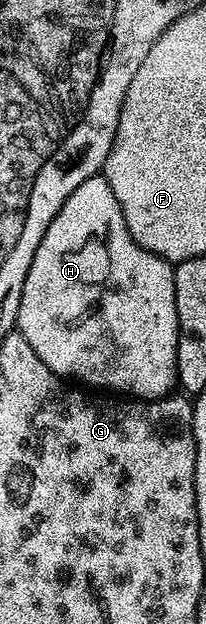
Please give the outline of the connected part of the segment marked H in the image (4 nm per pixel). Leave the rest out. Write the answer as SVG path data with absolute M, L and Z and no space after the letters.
M105 174L93 175L88 177L88 181L80 181L80 185L72 189L72 197L68 197L60 213L56 213L52 225L48 225L36 249L36 257L32 257L28 277L24 277L24 289L20 293L16 330L24 337L24 341L28 341L28 345L32 345L36 357L40 357L40 361L44 361L44 365L48 365L48 369L52 369L52 373L56 373L63 380L77 381L79 384L87 383L87 385L82 385L97 389L102 393L117 393L119 396L129 397L134 401L165 399L175 390L178 381L178 314L176 313L174 269L175 264L161 259L156 253L144 249L134 240L132 233L128 233L128 225L124 221L122 203L116 201L116 193L112 193Z

